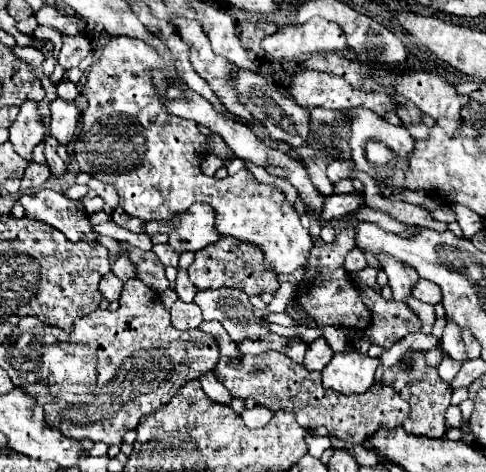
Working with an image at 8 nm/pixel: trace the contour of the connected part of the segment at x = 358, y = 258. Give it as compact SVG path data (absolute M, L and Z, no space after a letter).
M352 249L348 255L346 255L346 263L344 263L344 267L346 267L346 271L360 271L360 269L364 269L368 263L366 263L366 257L364 257L364 253L360 253L360 249Z

